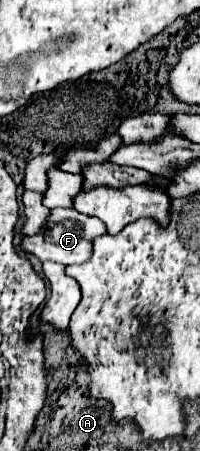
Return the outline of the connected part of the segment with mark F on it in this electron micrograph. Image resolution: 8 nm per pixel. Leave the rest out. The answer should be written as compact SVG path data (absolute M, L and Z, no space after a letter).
M51 209L49 219L45 221L45 227L41 233L33 237L23 237L21 249L23 253L35 255L39 261L57 261L63 265L73 265L73 263L85 263L91 257L91 239L97 235L107 233L105 225L95 217L87 217L83 213L77 213L75 209Z

